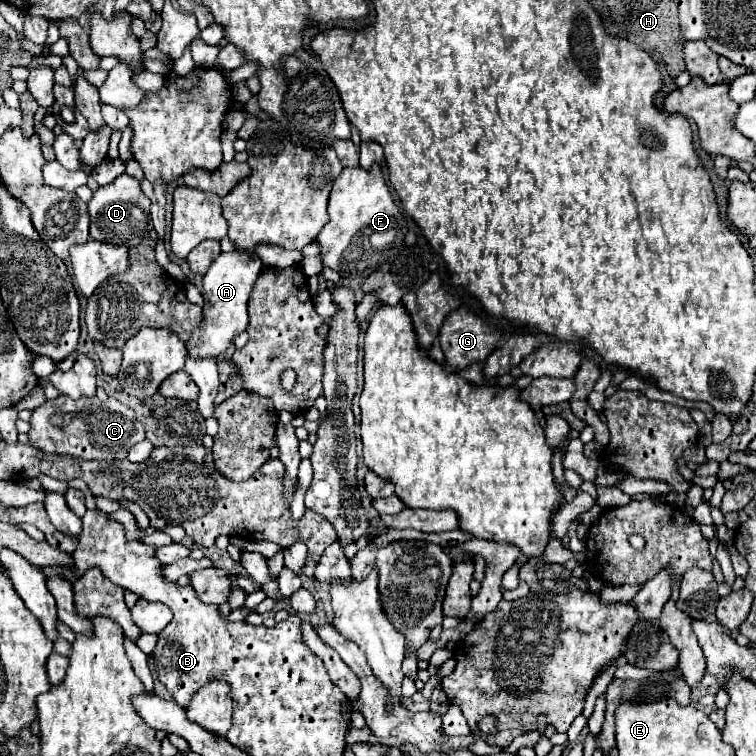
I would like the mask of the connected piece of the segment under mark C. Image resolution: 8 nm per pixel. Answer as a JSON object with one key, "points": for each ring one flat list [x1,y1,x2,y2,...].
{"points":[[59,395,57,399,45,401,37,409,33,409,29,429,29,443,45,453,71,455,81,459,103,459,103,461,119,461,127,457,127,451,145,439,143,423,137,419,135,411,115,397,107,397,101,401,99,397,81,397,77,401,67,395]]}

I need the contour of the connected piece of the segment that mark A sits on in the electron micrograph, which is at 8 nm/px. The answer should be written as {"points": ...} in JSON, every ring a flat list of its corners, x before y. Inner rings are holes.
{"points":[[231,251,221,253,209,267,209,271,203,277,203,321,193,331,191,339,185,343,191,357,217,357,225,353,225,349,231,345,235,335,239,331,245,331,249,319,247,319,247,301,253,291,253,285,257,277,263,271,263,261,251,253,245,251]]}

